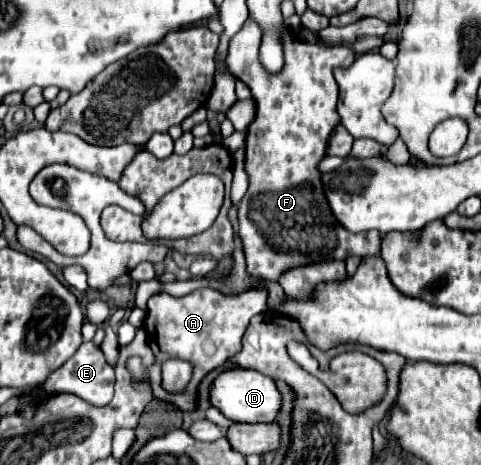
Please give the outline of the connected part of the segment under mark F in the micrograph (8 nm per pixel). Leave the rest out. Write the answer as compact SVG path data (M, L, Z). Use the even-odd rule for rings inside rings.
M248 19L244 27L230 39L228 43L228 69L230 73L248 85L252 99L256 103L256 119L250 123L246 133L246 159L244 169L248 175L248 191L238 207L240 221L240 241L246 253L248 273L278 281L284 269L298 267L298 263L310 261L326 261L326 259L346 259L346 255L378 255L380 253L380 233L366 231L362 235L350 235L350 231L342 231L338 223L334 223L334 215L330 215L330 207L326 207L326 197L322 195L320 171L316 165L326 155L326 143L334 125L340 123L336 113L338 101L338 83L334 79L336 67L348 67L354 63L354 53L348 47L320 47L306 45L292 31L286 31L286 39L282 45L286 47L286 67L278 75L270 75L262 71L258 63L258 47L260 47L262 31L260 27Z

